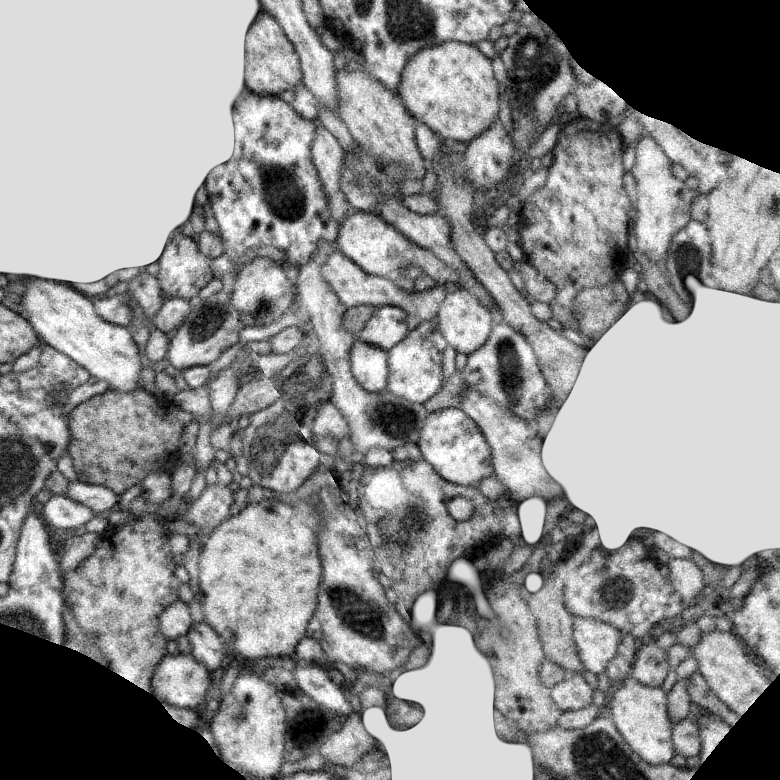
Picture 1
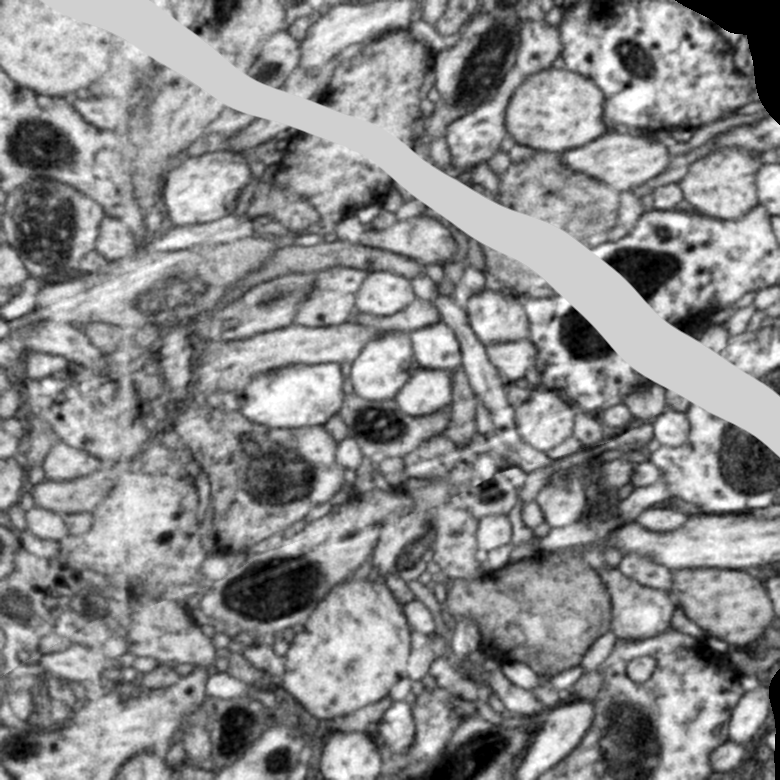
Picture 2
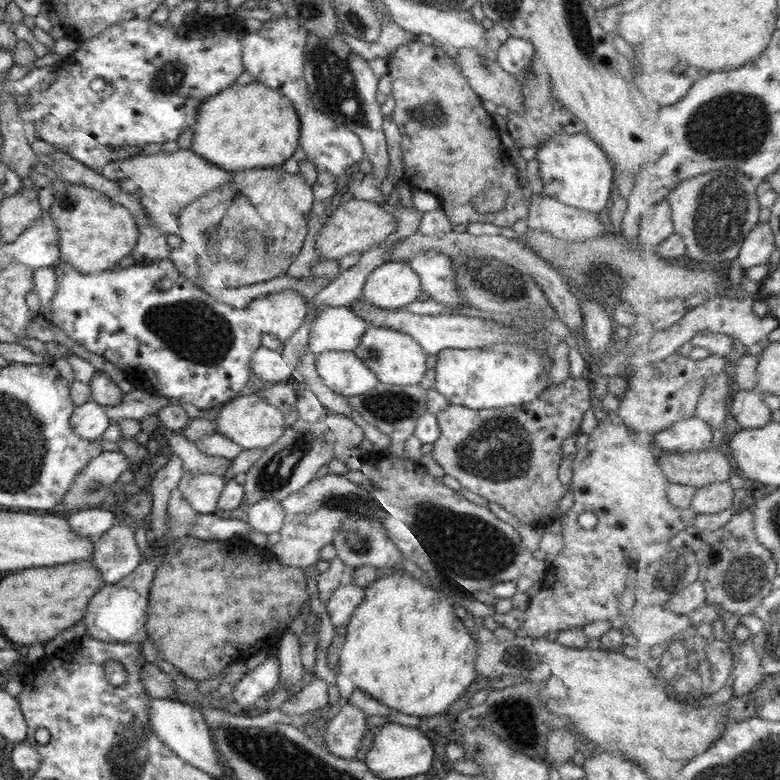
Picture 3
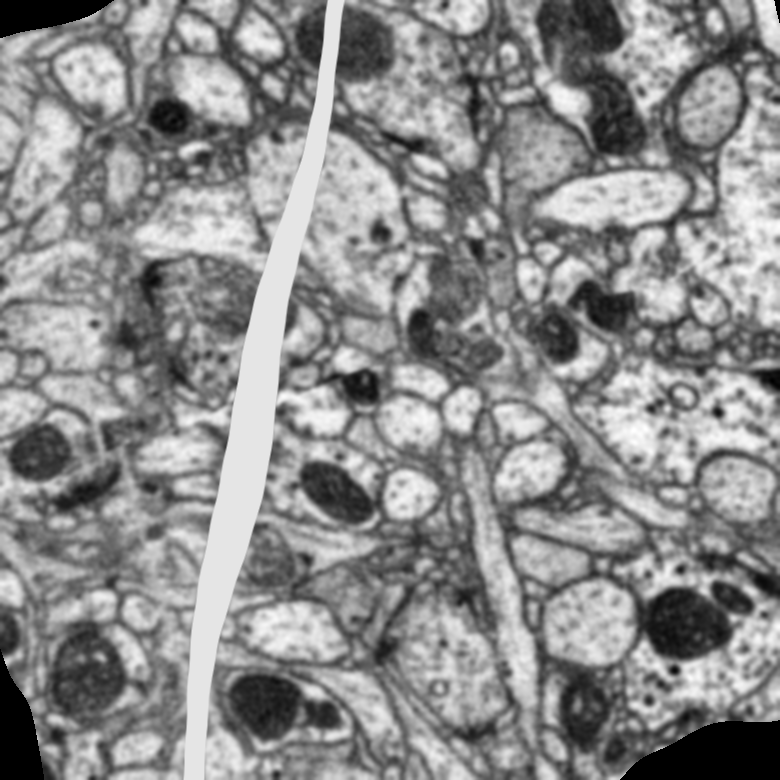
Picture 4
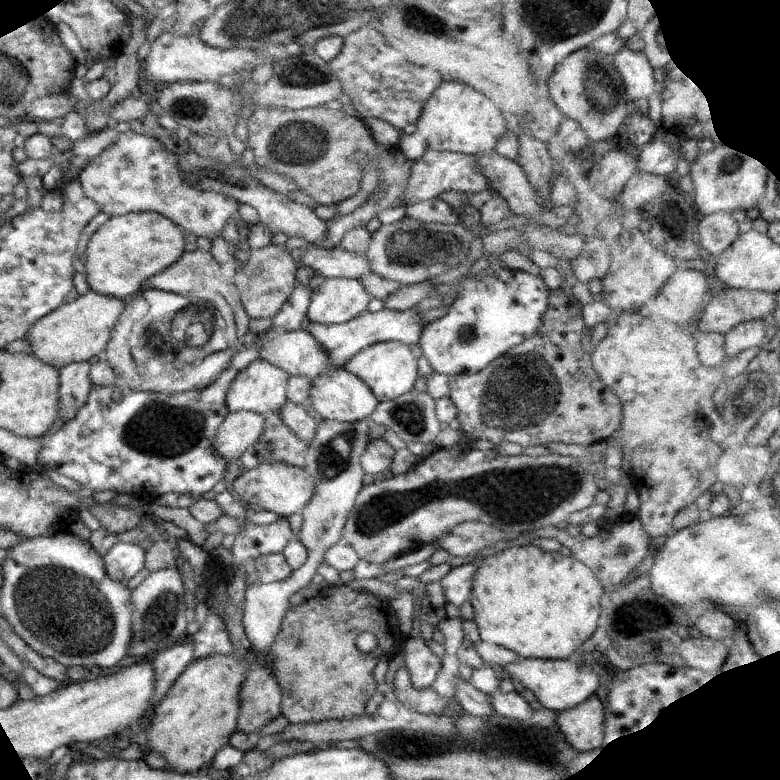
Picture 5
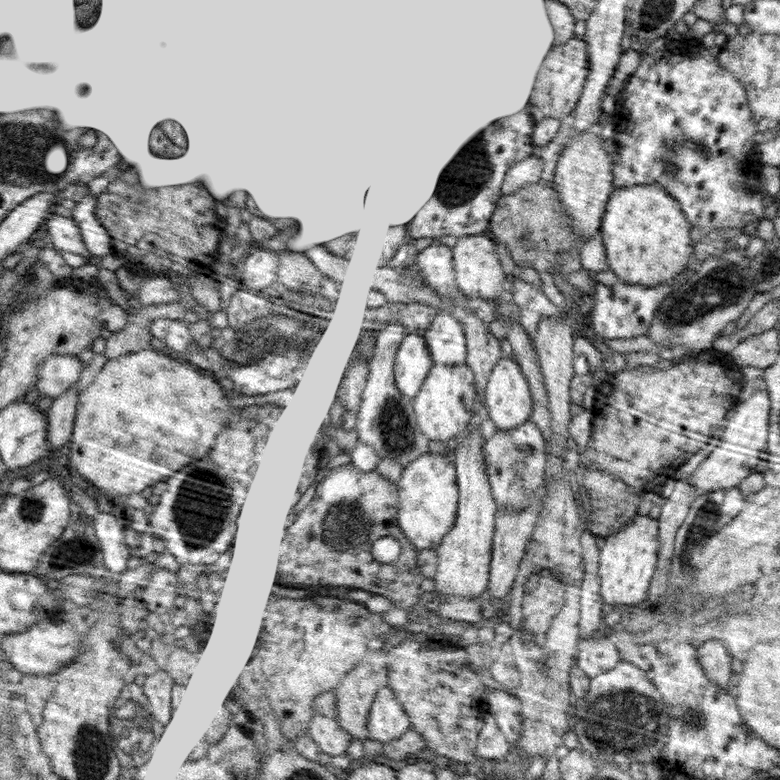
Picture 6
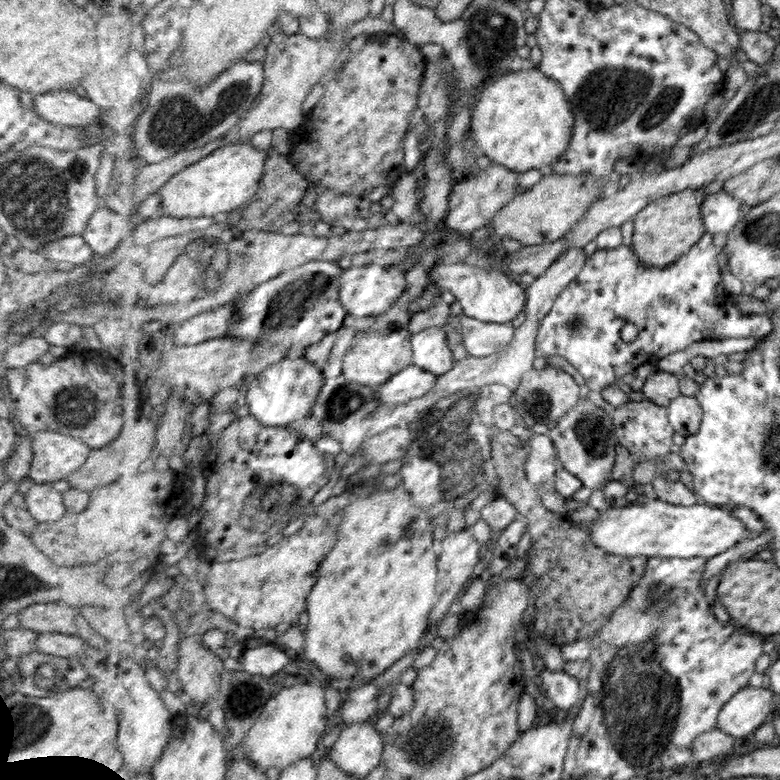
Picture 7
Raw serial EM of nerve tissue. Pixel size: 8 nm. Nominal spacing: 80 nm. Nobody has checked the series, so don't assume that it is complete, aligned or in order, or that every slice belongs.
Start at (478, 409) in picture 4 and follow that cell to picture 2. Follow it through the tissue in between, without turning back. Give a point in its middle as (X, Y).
(435, 346)

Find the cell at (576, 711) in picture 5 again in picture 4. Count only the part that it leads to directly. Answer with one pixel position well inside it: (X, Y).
(221, 6)

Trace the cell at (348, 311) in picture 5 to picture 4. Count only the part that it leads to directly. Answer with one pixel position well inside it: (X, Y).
(408, 494)

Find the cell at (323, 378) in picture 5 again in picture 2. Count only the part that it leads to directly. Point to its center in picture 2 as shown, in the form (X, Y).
(430, 391)

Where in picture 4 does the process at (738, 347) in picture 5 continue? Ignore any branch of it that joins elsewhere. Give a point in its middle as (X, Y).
(0, 367)

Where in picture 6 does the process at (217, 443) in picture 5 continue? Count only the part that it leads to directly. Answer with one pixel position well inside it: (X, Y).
(436, 262)

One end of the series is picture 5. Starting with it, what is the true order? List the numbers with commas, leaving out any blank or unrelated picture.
5, 3, 2, 6, 1, 7, 4

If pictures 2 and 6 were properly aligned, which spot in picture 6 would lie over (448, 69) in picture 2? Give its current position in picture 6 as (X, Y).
(693, 342)

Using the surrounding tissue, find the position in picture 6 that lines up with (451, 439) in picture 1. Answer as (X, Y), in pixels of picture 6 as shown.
(429, 494)

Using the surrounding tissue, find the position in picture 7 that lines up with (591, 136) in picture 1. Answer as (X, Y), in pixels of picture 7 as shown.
(398, 58)

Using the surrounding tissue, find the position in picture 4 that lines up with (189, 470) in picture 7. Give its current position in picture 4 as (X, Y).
(152, 362)

